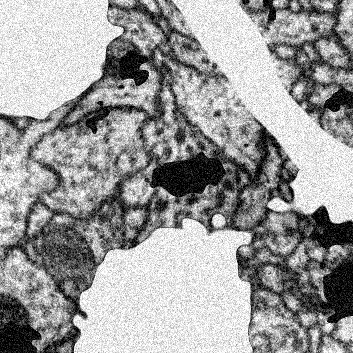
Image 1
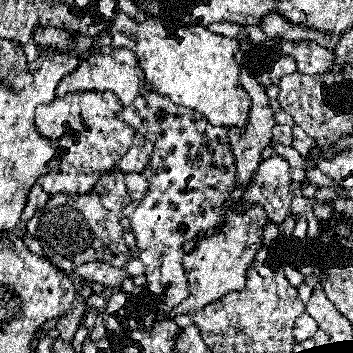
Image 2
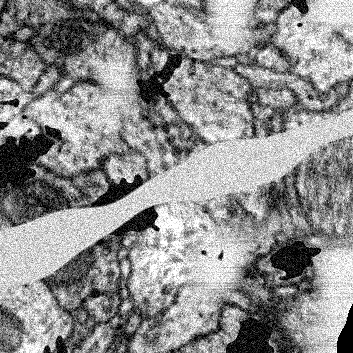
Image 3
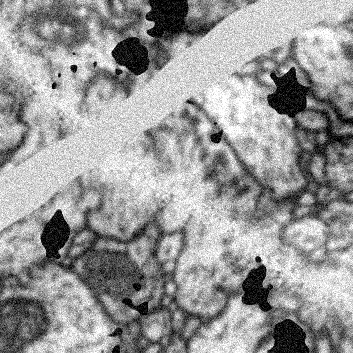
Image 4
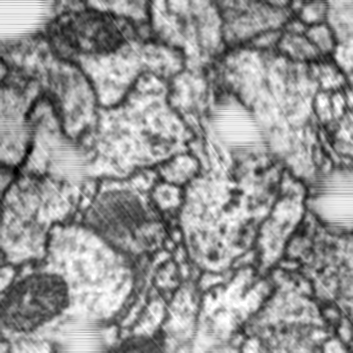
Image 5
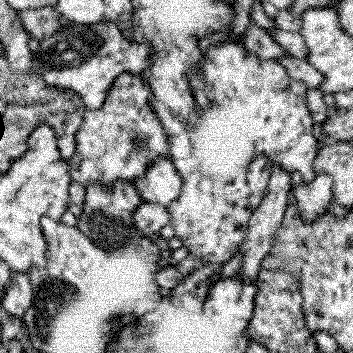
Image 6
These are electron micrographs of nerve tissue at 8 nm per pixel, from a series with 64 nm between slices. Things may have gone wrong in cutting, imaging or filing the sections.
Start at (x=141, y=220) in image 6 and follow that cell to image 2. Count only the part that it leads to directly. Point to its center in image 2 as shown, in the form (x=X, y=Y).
(x=137, y=184)

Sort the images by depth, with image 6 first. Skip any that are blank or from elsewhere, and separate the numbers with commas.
6, 5, 4, 3, 1, 2

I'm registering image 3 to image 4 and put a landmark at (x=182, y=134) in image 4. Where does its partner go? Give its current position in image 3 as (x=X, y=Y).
(x=148, y=115)

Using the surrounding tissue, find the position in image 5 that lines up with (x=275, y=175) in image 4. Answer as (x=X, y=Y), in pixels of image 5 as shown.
(x=294, y=148)

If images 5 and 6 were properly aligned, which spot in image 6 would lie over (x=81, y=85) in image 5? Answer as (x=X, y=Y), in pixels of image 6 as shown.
(x=75, y=96)

